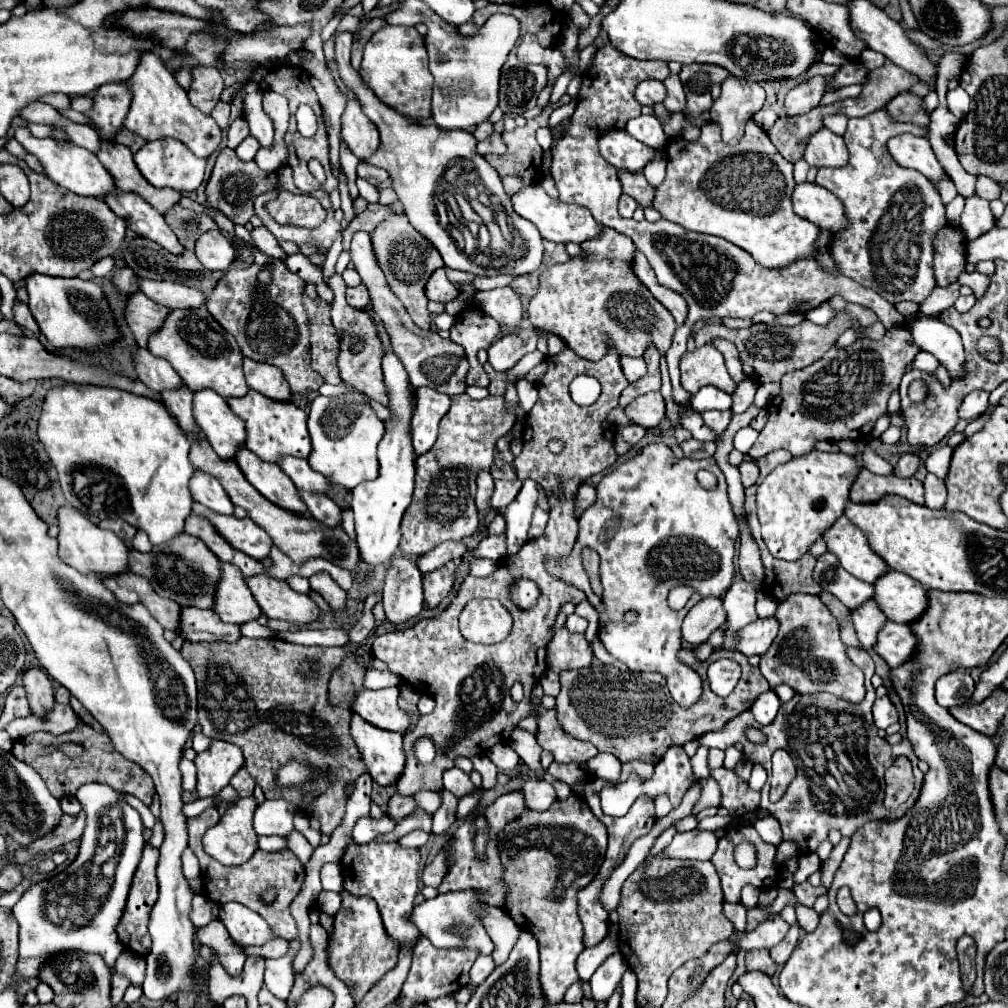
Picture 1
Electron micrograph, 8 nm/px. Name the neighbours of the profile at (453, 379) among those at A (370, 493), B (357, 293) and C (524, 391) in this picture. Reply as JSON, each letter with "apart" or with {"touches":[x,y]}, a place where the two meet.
{"A":{"touches":[405,368]},"B":{"touches":[367,291]},"C":"apart"}

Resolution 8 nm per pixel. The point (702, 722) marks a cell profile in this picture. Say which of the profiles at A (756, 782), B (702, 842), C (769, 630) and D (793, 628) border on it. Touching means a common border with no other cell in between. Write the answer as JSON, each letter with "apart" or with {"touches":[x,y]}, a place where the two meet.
{"A":"apart","B":"apart","C":{"touches":[742,653]},"D":{"touches":[764,677]}}

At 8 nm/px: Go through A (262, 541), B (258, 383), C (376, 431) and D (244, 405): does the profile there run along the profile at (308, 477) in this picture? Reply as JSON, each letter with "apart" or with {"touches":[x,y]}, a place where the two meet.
{"A":"apart","B":"apart","C":{"touches":[318,471]},"D":{"touches":[291,455]}}

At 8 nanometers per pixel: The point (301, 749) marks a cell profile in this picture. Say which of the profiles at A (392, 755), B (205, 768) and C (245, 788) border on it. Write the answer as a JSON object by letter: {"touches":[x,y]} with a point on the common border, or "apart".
{"A":{"touches":[355,743]},"B":{"touches":[235,745]},"C":{"touches":[249,774]}}

